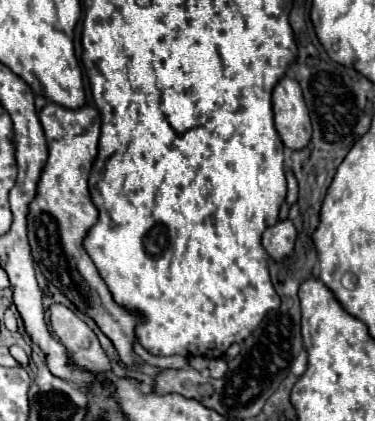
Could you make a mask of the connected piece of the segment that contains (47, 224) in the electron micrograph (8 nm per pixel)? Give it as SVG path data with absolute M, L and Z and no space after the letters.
M46 104L40 112L40 122L46 134L46 142L48 142L48 164L44 166L44 172L40 176L40 184L38 184L38 194L30 204L30 212L28 212L28 240L30 240L30 248L32 248L32 256L36 266L42 270L44 278L54 284L58 290L62 290L62 294L86 316L90 316L96 326L112 340L114 348L120 354L120 360L126 366L132 366L136 362L142 362L136 352L134 352L134 344L138 342L134 336L134 328L138 326L138 314L130 312L128 308L122 308L120 304L114 304L114 298L110 296L110 290L106 288L106 282L102 280L100 272L96 270L94 262L90 260L90 256L86 254L82 242L86 238L86 232L96 224L98 220L98 210L90 200L90 192L88 192L88 176L90 176L90 168L92 162L96 158L98 152L98 136L100 136L100 114L96 108L84 106L78 110L68 110L60 104Z

